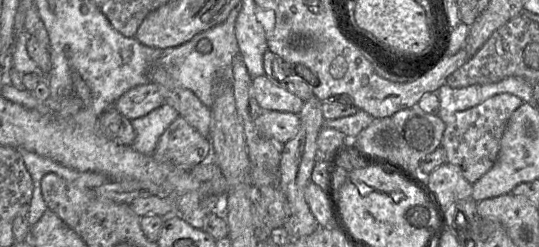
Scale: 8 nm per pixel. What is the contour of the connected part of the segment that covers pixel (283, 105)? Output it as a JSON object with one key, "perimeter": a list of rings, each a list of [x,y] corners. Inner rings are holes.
{"perimeter":[[[267,76],[252,78],[253,95],[262,110],[299,114],[304,101],[288,90],[275,85]]]}

